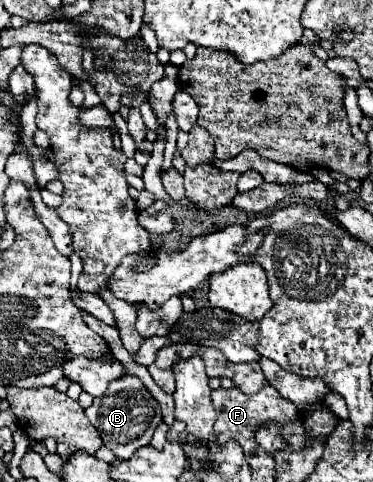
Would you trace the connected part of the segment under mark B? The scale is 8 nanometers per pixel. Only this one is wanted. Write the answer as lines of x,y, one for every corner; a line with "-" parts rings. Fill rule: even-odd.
123,375
109,383
105,395
97,397
91,407
85,409
91,425
99,431
103,445
115,453
119,459
129,459
137,449
151,443
153,431
161,423
161,407
149,393
149,389
135,375

